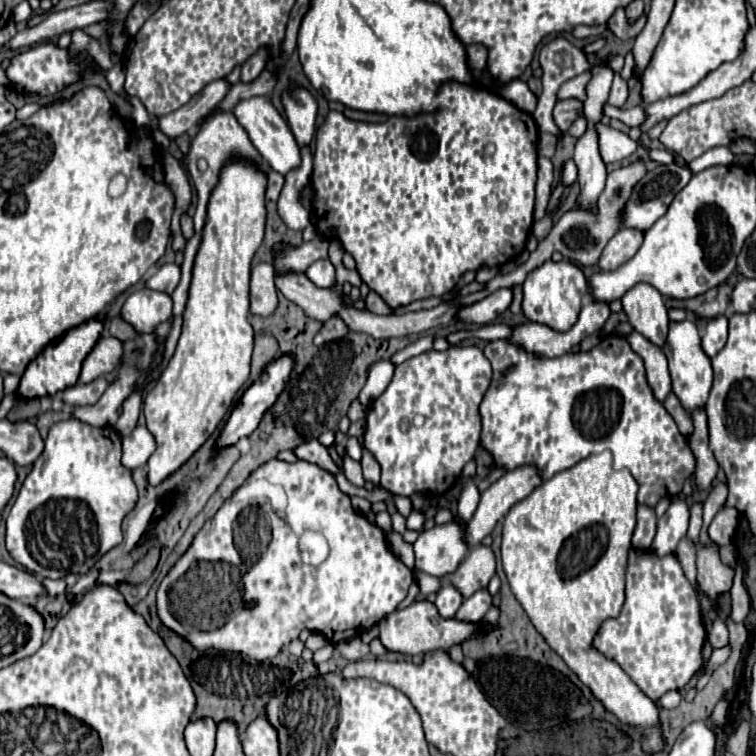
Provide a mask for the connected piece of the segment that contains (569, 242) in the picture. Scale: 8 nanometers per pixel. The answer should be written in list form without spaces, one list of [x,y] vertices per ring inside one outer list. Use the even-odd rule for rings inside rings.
[[[635,161],[627,167],[619,167],[615,171],[609,173],[607,177],[607,185],[601,193],[601,197],[597,199],[597,211],[591,211],[591,209],[581,209],[581,205],[565,211],[561,215],[561,219],[553,225],[551,233],[539,241],[537,249],[533,253],[529,253],[529,259],[519,265],[515,271],[507,273],[507,275],[495,275],[493,281],[489,281],[487,285],[501,285],[501,287],[511,287],[511,285],[521,285],[527,277],[527,273],[539,265],[543,265],[547,259],[551,259],[551,253],[553,251],[559,251],[565,259],[569,259],[571,263],[577,263],[577,265],[583,265],[583,267],[595,267],[605,245],[609,243],[609,239],[623,227],[621,225],[621,217],[623,217],[623,211],[625,211],[625,205],[635,189],[635,185],[641,181],[641,177],[645,177],[647,173],[647,163],[645,161]]]

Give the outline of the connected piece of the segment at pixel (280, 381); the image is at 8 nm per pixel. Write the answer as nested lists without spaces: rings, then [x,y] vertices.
[[[287,355],[269,363],[267,367],[269,377],[265,381],[255,381],[231,411],[217,439],[217,449],[225,449],[225,445],[237,445],[241,437],[247,437],[257,429],[263,413],[275,403],[277,395],[283,391],[291,367],[293,359]]]

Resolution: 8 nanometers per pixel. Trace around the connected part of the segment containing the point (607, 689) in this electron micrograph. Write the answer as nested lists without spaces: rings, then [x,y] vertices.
[[[609,451],[591,455],[579,461],[575,467],[553,475],[549,481],[543,481],[529,497],[515,503],[503,519],[501,559],[513,595],[523,605],[541,637],[569,665],[569,669],[577,673],[577,677],[593,691],[607,711],[617,715],[623,723],[645,727],[643,749],[653,753],[663,747],[663,739],[657,729],[657,705],[641,693],[641,689],[615,661],[601,657],[601,653],[593,649],[593,637],[597,635],[601,623],[609,617],[617,617],[621,613],[621,605],[625,603],[625,567],[637,511],[635,479],[627,469],[613,471],[611,461],[613,457]]]

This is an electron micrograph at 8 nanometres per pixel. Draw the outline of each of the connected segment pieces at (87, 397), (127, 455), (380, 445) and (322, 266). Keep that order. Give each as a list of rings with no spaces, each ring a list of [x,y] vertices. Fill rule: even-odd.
[[[99,377],[91,383],[75,383],[71,387],[67,387],[63,391],[63,401],[69,403],[71,407],[77,407],[77,405],[95,405],[99,401],[99,397],[105,393],[105,389],[109,387],[109,383],[105,381],[105,377]]]
[[[137,425],[131,435],[123,437],[123,465],[131,471],[143,467],[145,461],[149,461],[149,457],[153,455],[155,447],[157,443],[149,429]]]
[[[453,345],[445,351],[431,349],[395,367],[393,381],[367,409],[363,435],[365,447],[381,465],[381,485],[385,489],[399,495],[441,495],[455,485],[461,469],[473,459],[479,445],[481,415],[477,413],[477,405],[481,405],[481,397],[485,397],[485,389],[489,389],[489,377],[493,377],[493,369],[475,345]]]
[[[329,259],[325,261],[315,261],[307,271],[305,275],[317,285],[317,287],[331,287],[335,283],[335,269],[331,267],[333,263]]]

